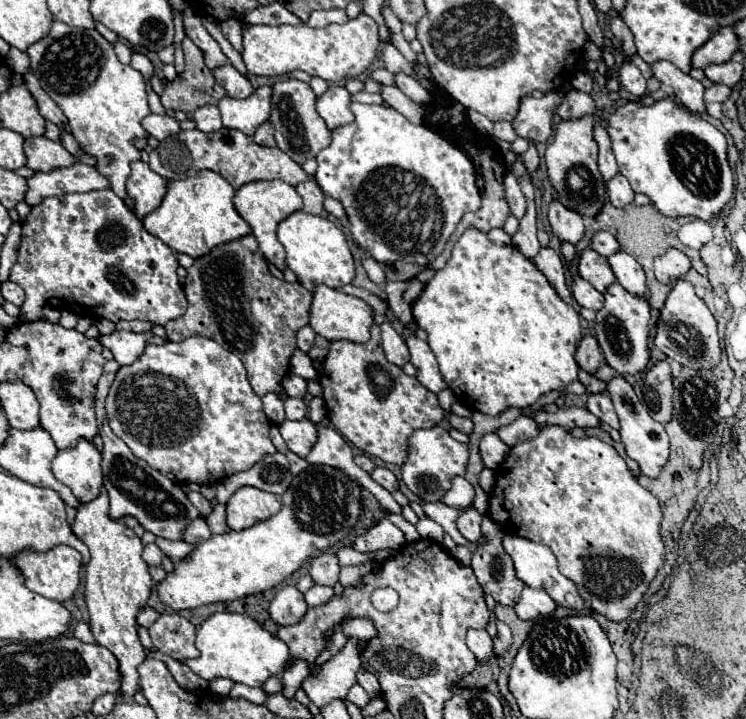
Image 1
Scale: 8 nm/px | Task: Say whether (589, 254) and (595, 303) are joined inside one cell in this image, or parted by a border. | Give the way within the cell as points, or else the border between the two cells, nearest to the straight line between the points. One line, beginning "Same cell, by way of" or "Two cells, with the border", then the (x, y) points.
Two cells, with the border (579, 276), (582, 277), (582, 279), (589, 281), (600, 293), (604, 294)

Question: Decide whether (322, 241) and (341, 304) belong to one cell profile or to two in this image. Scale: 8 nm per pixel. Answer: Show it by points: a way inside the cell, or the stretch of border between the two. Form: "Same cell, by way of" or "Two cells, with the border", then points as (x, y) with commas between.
Two cells, with the border (312, 293), (315, 292), (316, 287), (321, 284), (326, 284), (328, 287), (331, 287), (332, 289), (342, 290)

